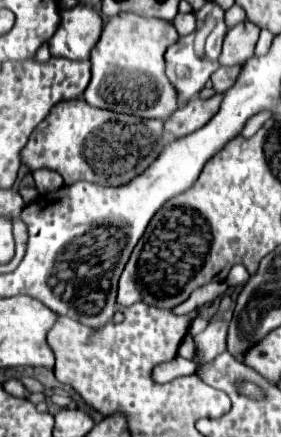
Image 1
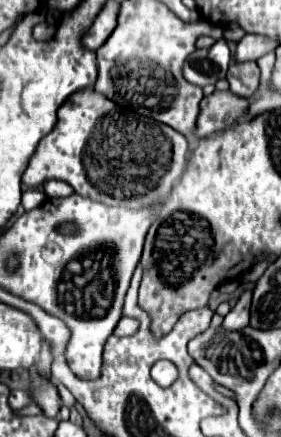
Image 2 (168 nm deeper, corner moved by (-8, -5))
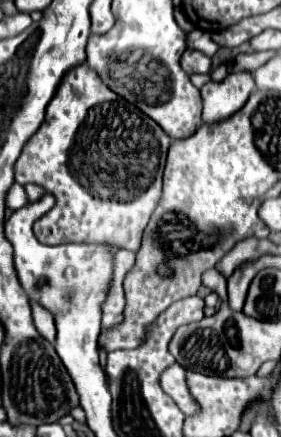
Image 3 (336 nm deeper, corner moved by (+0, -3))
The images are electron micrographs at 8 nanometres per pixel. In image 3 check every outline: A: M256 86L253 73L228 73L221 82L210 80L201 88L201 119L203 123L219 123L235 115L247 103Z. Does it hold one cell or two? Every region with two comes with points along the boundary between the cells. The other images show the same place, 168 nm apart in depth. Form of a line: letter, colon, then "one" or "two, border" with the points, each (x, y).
A: one

